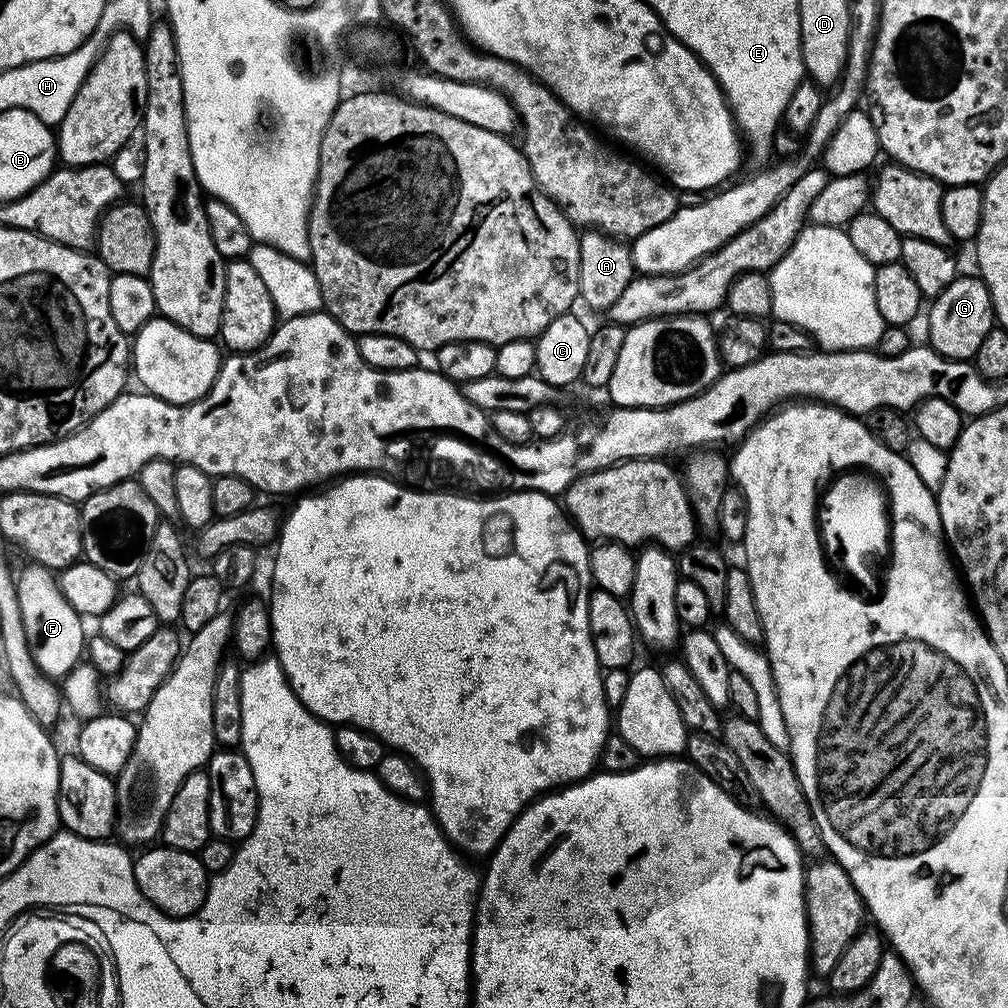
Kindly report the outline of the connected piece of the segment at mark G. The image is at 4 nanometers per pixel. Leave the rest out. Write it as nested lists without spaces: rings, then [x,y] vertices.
[[[972,274],[972,276],[957,275],[956,279],[950,282],[950,286],[946,286],[946,290],[942,290],[942,294],[935,297],[931,304],[932,309],[928,312],[928,336],[932,339],[929,340],[932,349],[948,357],[949,360],[971,361],[994,327],[992,294],[984,285],[983,280],[976,274]]]

